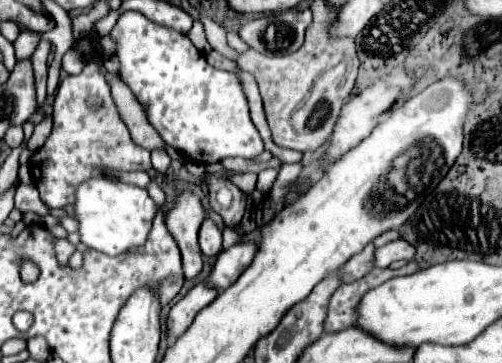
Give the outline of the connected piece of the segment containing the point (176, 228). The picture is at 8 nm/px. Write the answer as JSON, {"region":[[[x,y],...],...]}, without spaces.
{"region":[[[177,191],[177,204],[167,214],[165,224],[181,250],[185,278],[191,280],[199,274],[199,270],[203,266],[201,248],[197,244],[197,232],[199,232],[201,222],[205,220],[205,210],[201,208],[201,200],[193,192]]]}

